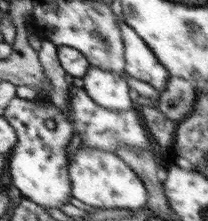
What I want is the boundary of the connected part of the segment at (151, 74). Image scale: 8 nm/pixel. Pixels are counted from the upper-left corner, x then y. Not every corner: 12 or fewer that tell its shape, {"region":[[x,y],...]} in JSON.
{"region":[[120,25],[124,71],[162,92],[169,71],[132,27]]}

